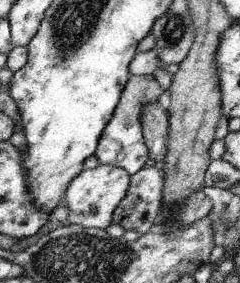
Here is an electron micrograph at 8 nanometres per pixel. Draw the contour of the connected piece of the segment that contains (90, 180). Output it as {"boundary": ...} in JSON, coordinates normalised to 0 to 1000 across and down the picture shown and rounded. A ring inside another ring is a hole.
{"boundary":[[[417,580],[388,597],[338,604],[283,650],[263,689],[267,724],[283,739],[279,784],[338,806],[408,806],[433,813],[467,781],[471,746],[500,707],[525,689],[538,618],[517,604],[450,580]]]}

